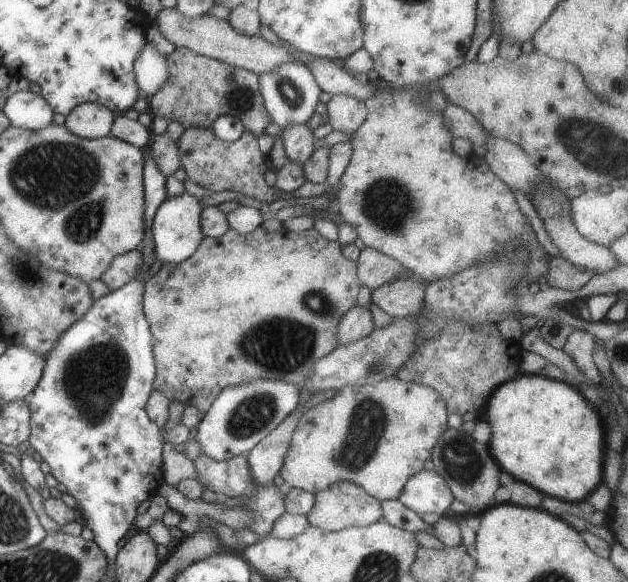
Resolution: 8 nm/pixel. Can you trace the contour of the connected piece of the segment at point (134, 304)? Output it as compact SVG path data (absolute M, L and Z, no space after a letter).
M152 154L146 155L143 159L143 192L144 192L144 211L143 211L143 222L145 225L145 238L143 243L139 247L143 262L141 267L137 270L137 274L125 283L122 287L111 291L108 295L94 300L88 311L77 319L70 327L67 327L54 342L53 348L47 352L45 357L45 364L36 384L36 387L31 391L32 397L28 401L27 406L30 410L30 433L28 436L28 443L31 445L36 453L39 453L40 457L48 464L49 473L56 479L62 487L62 491L66 499L73 504L77 505L82 512L84 519L83 524L93 533L93 540L96 545L104 552L108 563L114 563L115 555L118 551L118 541L126 536L126 531L130 529L130 524L133 523L135 518L135 509L144 501L148 499L152 494L155 493L157 487L164 481L163 479L163 461L161 458L161 451L163 448L163 437L160 428L152 423L151 419L148 419L144 406L147 402L148 396L152 393L153 379L155 376L155 361L152 355L152 342L151 333L147 326L146 318L143 314L143 307L141 304L141 295L143 294L143 286L141 283L148 265L153 262L153 244L150 238L150 227L153 222L153 217L158 206L167 198L164 189L165 177L160 173L157 163L153 158Z

